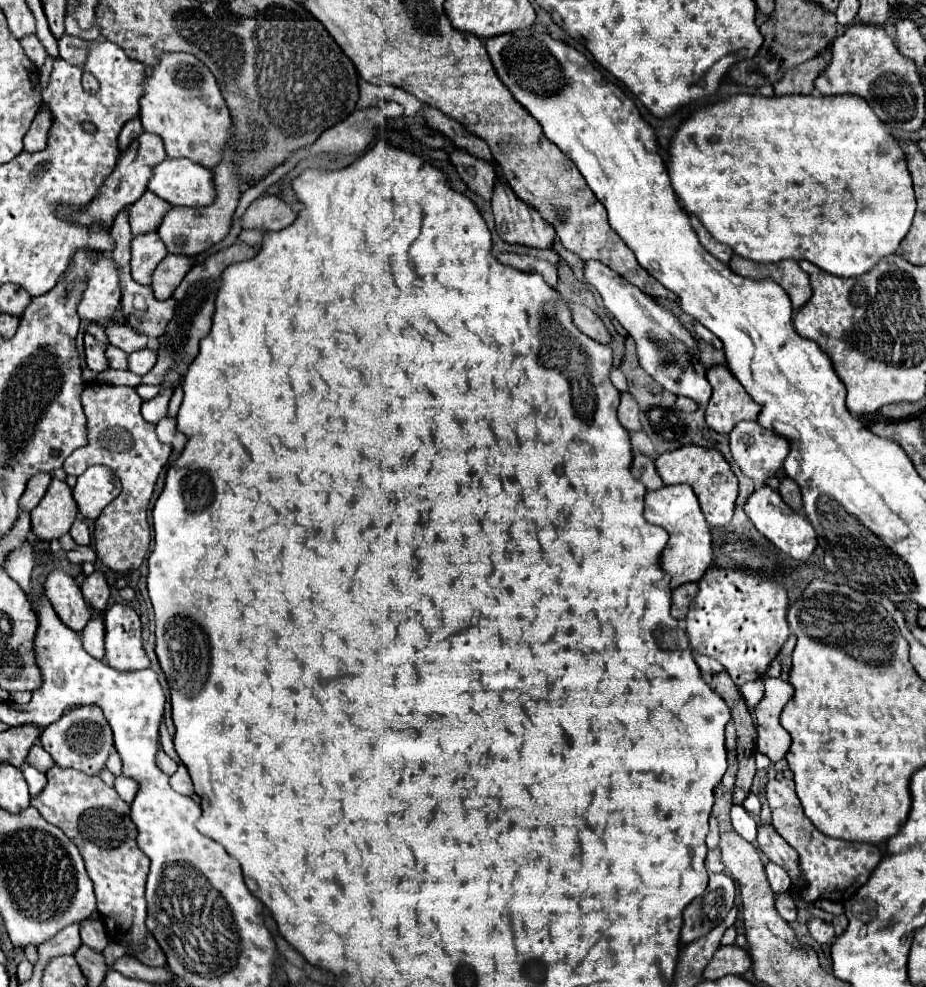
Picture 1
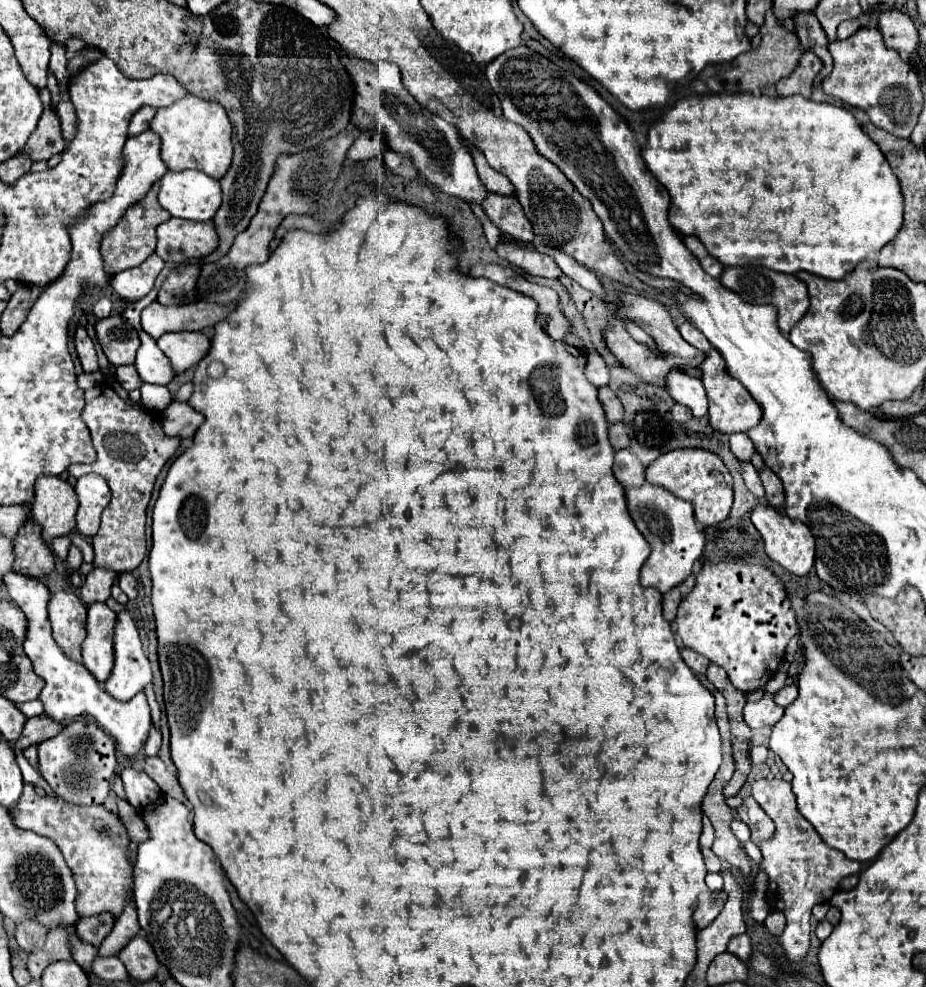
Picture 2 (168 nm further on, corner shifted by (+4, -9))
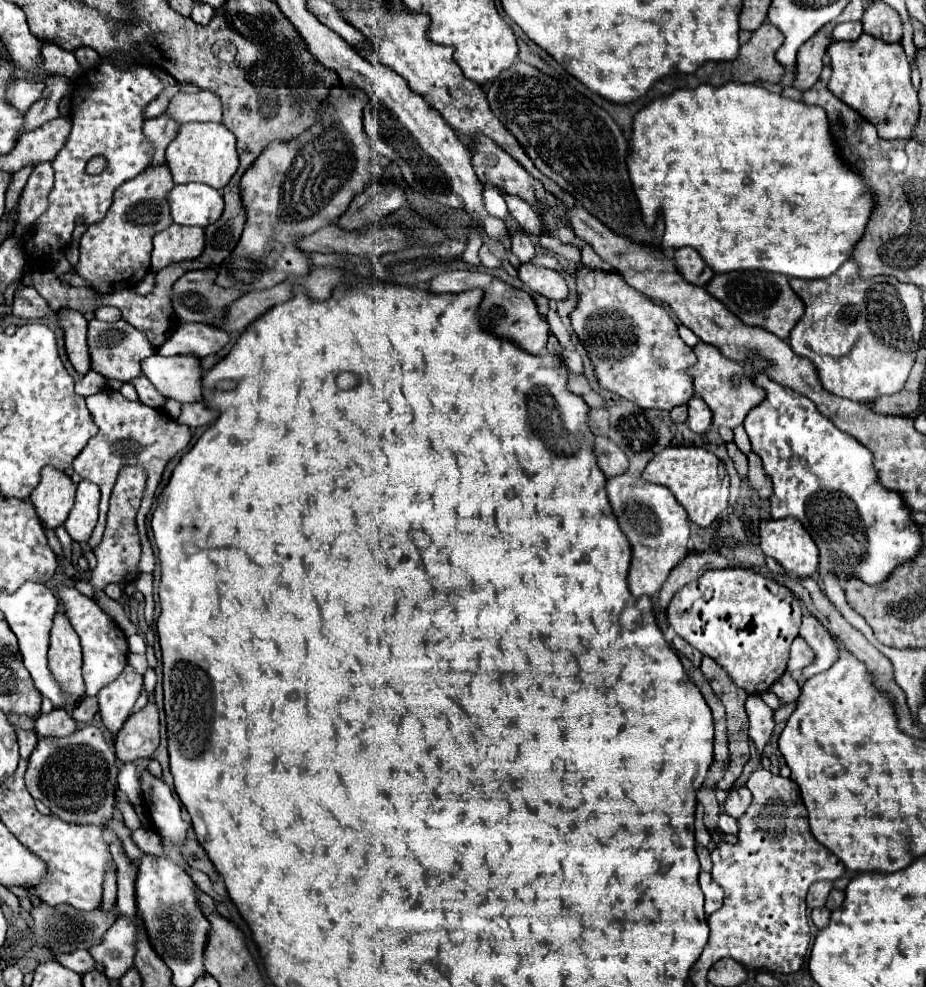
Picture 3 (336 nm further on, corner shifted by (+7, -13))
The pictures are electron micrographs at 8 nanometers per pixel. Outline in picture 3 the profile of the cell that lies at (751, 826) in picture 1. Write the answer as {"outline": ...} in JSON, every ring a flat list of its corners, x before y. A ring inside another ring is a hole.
{"outline":[[719,812,719,822,717,822,717,828,725,834,737,834,737,820,733,816,729,816,727,812]]}

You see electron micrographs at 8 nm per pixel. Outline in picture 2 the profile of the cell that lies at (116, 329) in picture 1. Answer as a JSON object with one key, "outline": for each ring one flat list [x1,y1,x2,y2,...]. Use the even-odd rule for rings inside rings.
{"outline":[[108,316,96,322,96,338,110,364,134,364,140,348,138,332,120,316]]}

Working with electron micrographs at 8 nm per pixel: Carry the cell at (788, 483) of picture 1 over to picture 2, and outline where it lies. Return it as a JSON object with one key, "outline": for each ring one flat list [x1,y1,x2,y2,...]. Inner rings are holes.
{"outline":[[764,468,760,472,760,478,762,478,762,484,766,488,768,504,778,508,778,510,782,510,782,506,784,506,784,486,782,486,782,480,770,468]]}

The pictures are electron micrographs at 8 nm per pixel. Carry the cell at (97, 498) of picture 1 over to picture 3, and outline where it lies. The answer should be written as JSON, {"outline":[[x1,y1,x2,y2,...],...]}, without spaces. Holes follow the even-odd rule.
{"outline":[[81,480,75,496,75,506,71,508,65,528,75,542,87,542,95,524,97,524,97,510,99,510,99,488,93,482]]}

